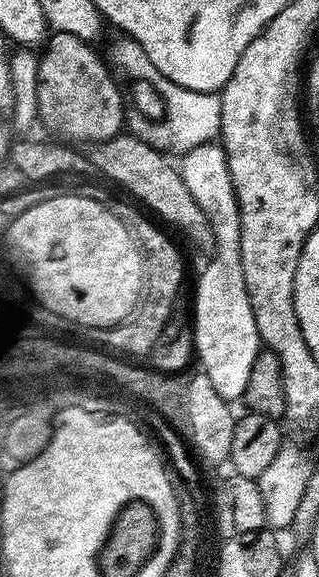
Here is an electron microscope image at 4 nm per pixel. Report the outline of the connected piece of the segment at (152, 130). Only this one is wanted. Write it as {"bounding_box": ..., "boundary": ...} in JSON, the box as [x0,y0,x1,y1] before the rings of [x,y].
{"bounding_box":[111,35,222,155],"boundary":[[[124,35],[120,37],[121,41],[116,41],[112,45],[111,60],[116,60],[115,68],[125,73],[128,77],[133,77],[133,82],[142,82],[149,84],[161,96],[164,104],[164,116],[159,120],[141,120],[141,125],[134,129],[135,136],[145,139],[151,139],[154,148],[161,151],[169,151],[173,149],[177,155],[183,155],[196,148],[199,145],[206,144],[204,137],[180,137],[176,134],[180,129],[212,129],[215,138],[220,137],[220,120],[222,119],[222,107],[220,106],[220,98],[215,93],[199,93],[198,91],[190,91],[186,87],[178,87],[170,79],[166,79],[158,71],[158,67],[154,67],[154,63],[150,61],[150,55],[146,55],[146,51],[142,49],[137,41],[131,37]]]}

